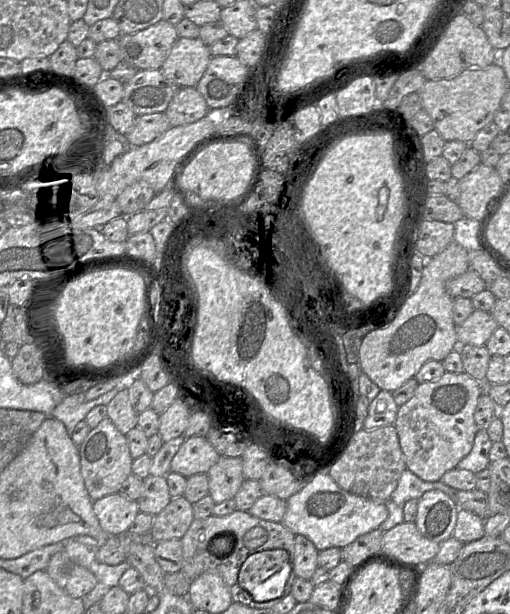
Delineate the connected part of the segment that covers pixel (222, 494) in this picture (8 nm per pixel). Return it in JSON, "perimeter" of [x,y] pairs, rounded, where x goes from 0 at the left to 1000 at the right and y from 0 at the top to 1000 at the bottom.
{"perimeter":[[[431,743],[406,769],[406,775],[410,806],[422,821],[457,813],[480,782],[473,744]]]}

